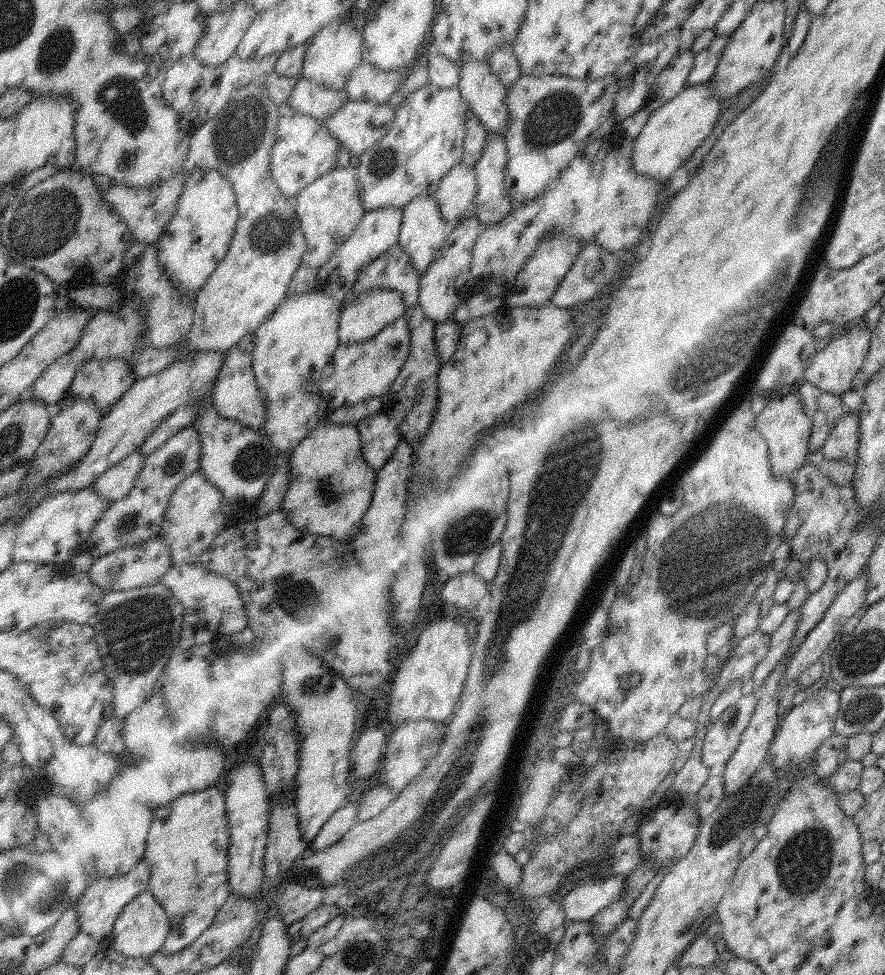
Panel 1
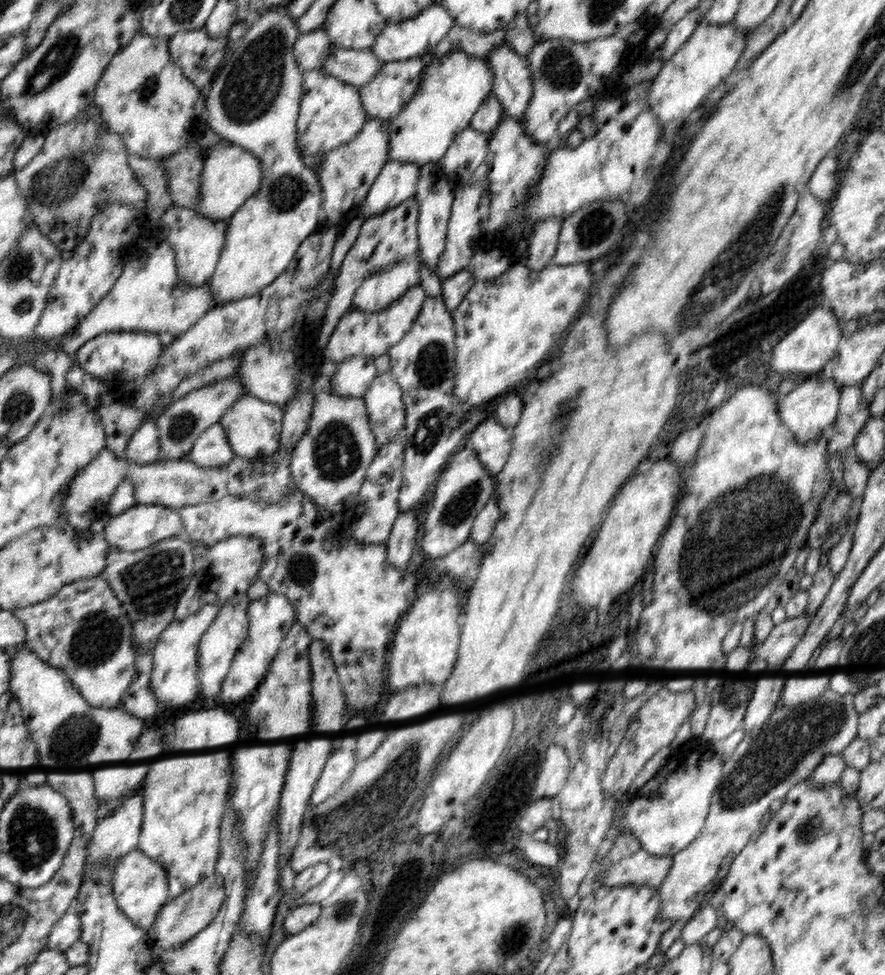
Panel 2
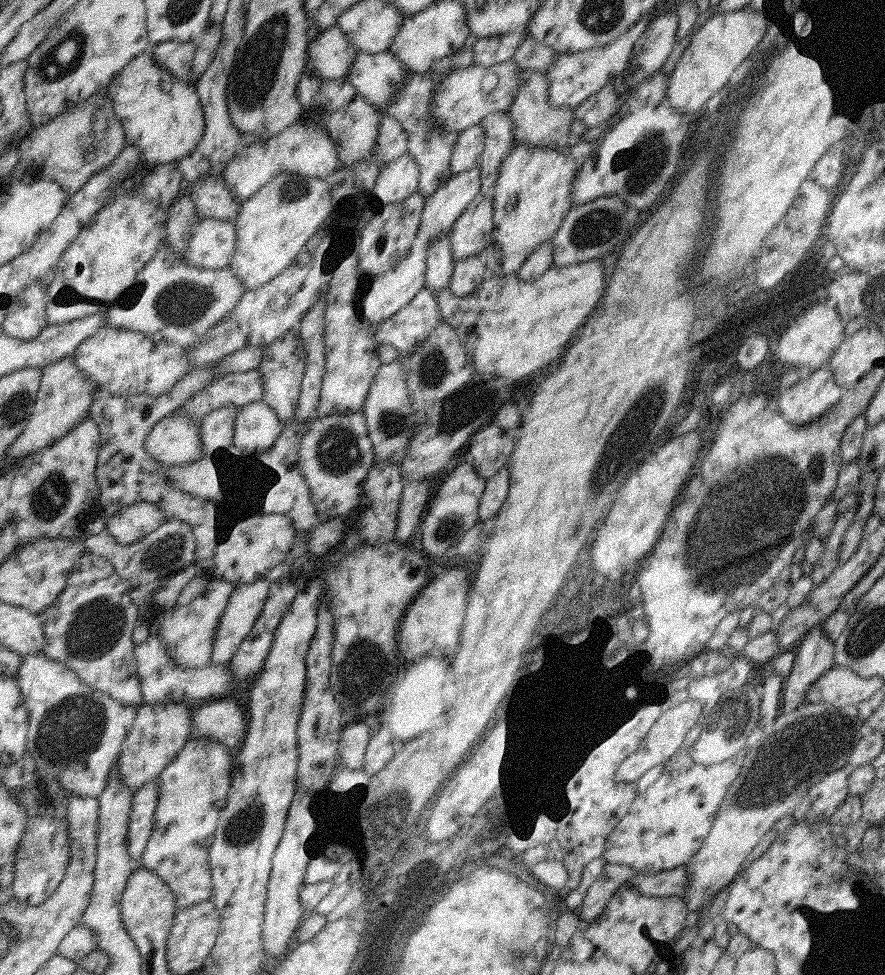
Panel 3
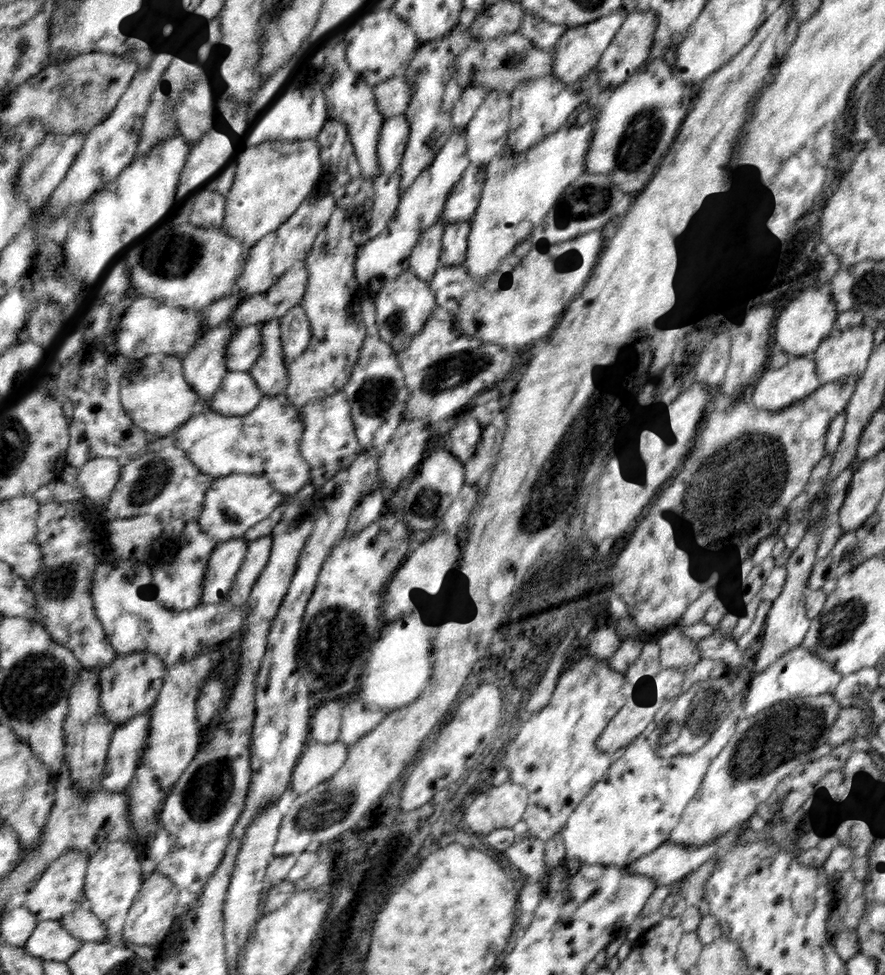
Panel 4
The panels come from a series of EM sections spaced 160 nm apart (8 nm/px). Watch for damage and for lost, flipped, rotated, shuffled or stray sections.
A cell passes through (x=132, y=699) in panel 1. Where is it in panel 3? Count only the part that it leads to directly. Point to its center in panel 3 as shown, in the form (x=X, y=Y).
(x=146, y=565)

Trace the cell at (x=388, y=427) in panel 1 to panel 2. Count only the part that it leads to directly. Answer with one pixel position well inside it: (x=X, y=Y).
(x=386, y=405)

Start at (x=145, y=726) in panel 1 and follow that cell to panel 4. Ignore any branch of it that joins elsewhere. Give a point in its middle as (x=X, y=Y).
(x=179, y=580)

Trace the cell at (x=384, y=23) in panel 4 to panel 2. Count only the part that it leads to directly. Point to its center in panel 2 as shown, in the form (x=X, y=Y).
(x=357, y=67)

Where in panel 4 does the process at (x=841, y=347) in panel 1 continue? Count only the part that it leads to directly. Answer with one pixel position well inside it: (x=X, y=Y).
(x=845, y=353)

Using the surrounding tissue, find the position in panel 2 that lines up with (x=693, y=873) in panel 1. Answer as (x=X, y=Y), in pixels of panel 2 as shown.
(x=703, y=840)

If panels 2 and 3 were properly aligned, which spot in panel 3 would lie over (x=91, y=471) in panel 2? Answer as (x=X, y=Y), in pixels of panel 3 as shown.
(x=90, y=463)

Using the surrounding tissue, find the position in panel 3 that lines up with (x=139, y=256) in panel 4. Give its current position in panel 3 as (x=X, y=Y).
(x=162, y=305)

